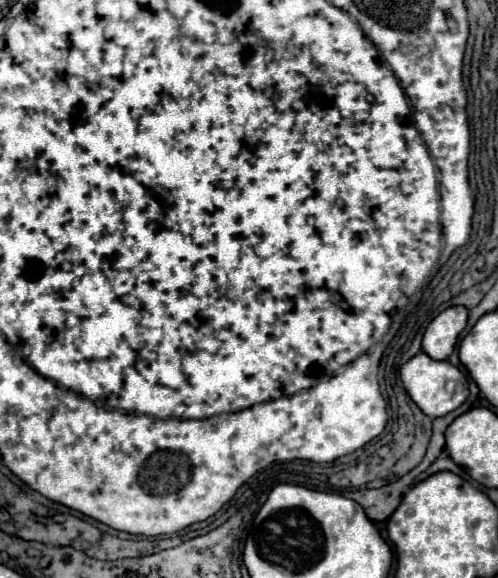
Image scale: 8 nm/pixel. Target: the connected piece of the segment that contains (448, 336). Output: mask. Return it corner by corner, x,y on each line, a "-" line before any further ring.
451,306
443,310
425,330
423,352
433,360
447,360
459,340
459,334
467,326
467,312
469,310
465,306

